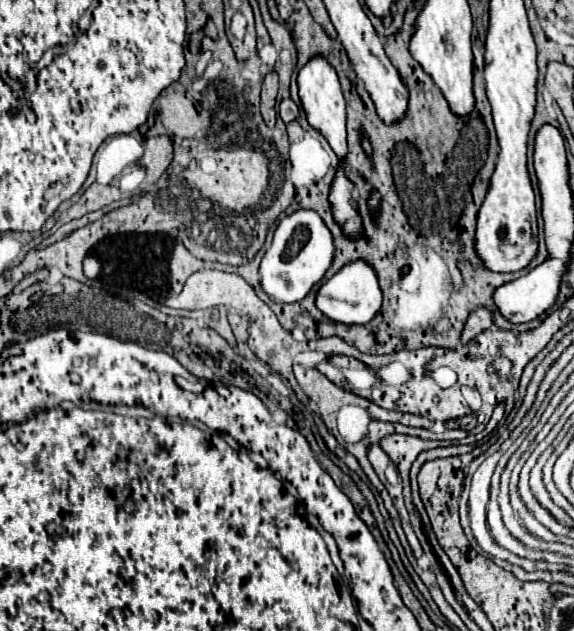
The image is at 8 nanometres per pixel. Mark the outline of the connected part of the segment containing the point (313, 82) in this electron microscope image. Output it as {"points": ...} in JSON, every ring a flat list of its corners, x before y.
{"points":[[312,58,298,74,298,88,300,88,300,100,302,108,306,112,308,124,318,130,330,144,330,148,336,152,340,160,346,160,348,144,346,144,346,100,342,96,342,88,336,76,336,70,322,58]]}

